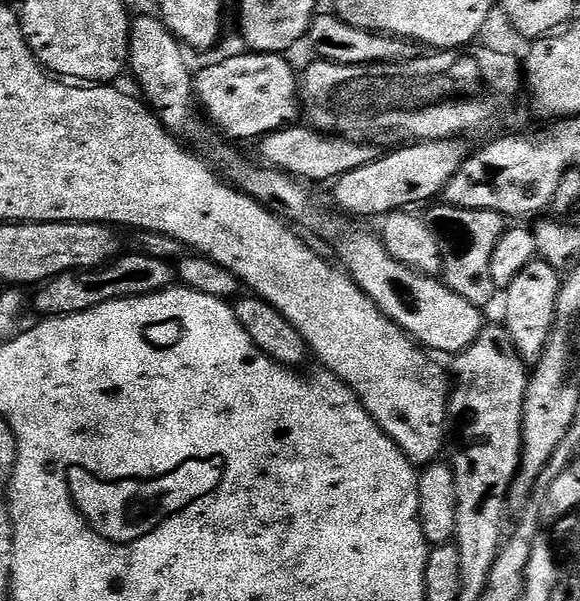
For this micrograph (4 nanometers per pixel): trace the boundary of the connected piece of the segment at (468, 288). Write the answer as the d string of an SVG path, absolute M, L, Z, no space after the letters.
M447 204L436 205L426 214L426 221L438 240L444 261L442 281L451 290L458 292L458 296L470 300L470 304L487 308L492 297L497 297L498 294L494 280L490 280L490 256L494 256L494 248L498 248L498 240L505 232L506 218L492 210L467 210Z

